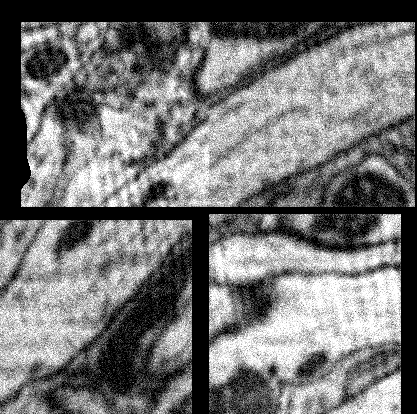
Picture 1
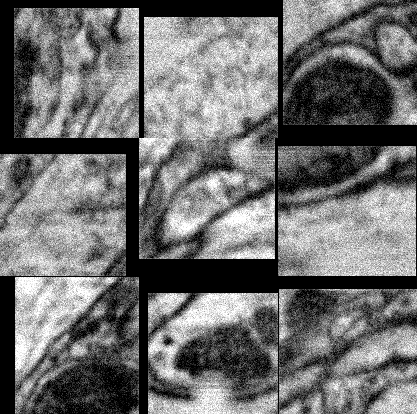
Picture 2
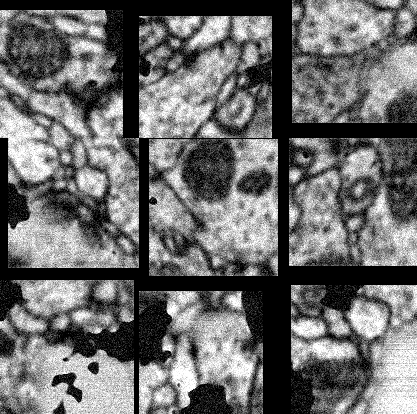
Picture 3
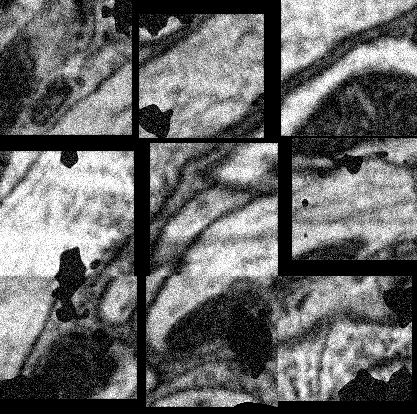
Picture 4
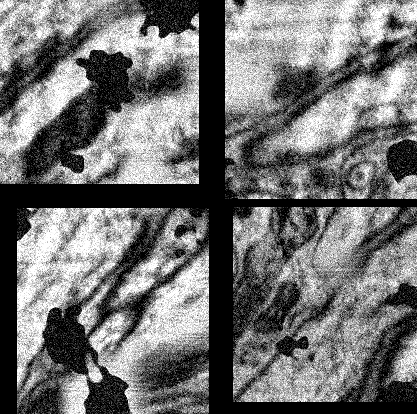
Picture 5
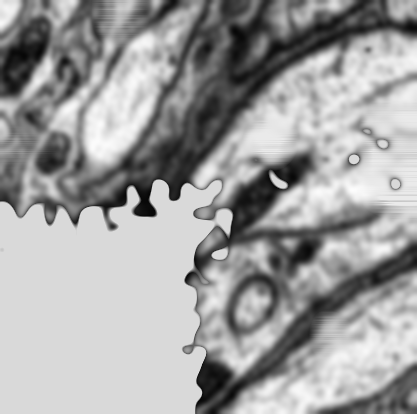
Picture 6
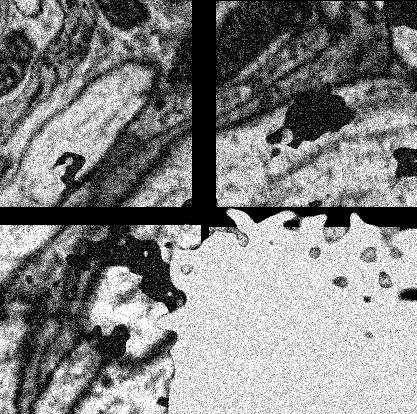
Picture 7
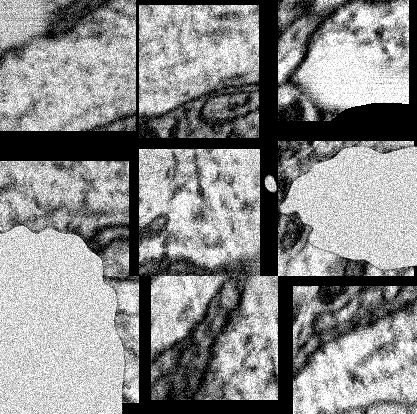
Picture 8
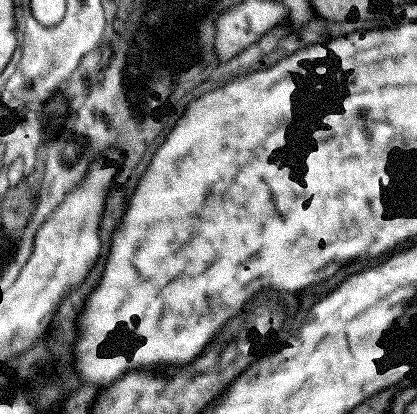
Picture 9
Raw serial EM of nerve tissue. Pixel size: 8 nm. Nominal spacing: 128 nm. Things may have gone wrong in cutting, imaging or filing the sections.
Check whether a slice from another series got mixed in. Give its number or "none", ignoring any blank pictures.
3

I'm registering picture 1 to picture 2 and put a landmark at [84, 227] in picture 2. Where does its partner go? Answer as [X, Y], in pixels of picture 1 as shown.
[110, 255]

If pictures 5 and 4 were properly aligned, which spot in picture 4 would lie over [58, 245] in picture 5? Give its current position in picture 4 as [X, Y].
[34, 238]

